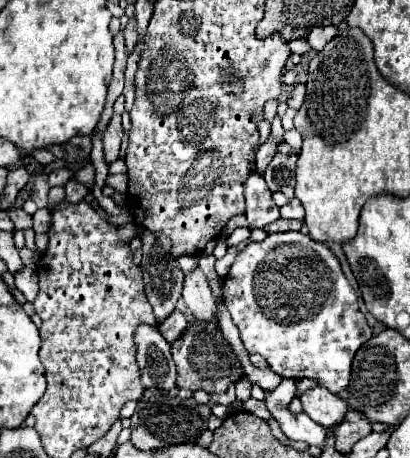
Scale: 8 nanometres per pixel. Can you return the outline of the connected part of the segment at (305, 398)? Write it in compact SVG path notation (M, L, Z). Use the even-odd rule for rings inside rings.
M316 386L300 396L304 404L304 412L324 428L332 428L342 422L348 412L348 404L340 398L330 394L326 388Z

